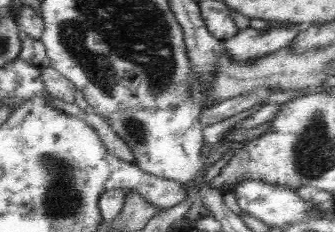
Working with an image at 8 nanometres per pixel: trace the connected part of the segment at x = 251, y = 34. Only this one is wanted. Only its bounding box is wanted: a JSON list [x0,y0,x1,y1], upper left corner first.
[223,26,296,63]

